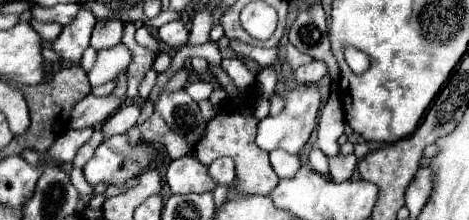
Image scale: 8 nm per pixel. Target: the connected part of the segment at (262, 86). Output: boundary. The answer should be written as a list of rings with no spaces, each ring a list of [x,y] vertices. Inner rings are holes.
[[[272,68],[263,69],[256,76],[256,80],[263,97],[269,98],[275,92],[278,77]]]

